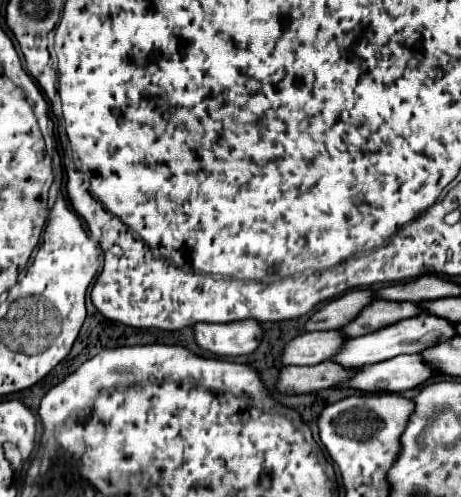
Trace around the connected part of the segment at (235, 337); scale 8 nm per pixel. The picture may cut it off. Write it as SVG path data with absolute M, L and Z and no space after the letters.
M232 322L232 324L194 324L196 344L214 356L240 356L250 354L262 340L258 322Z

